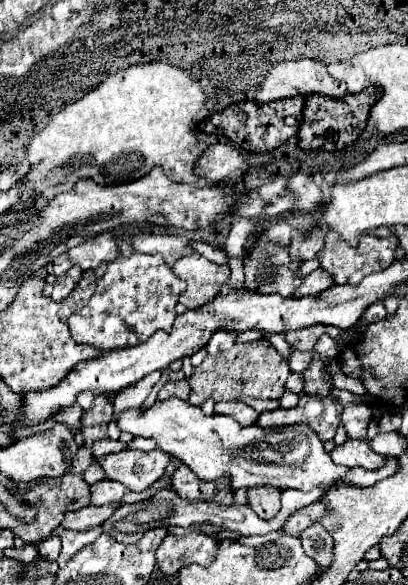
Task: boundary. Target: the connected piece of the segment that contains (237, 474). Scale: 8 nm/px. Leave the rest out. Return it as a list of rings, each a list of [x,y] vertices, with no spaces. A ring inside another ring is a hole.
[[[180,398],[156,402],[148,412],[126,410],[120,416],[118,426],[122,432],[154,438],[164,452],[176,456],[200,480],[214,482],[228,478],[232,490],[276,486],[280,490],[294,488],[308,492],[320,484],[338,484],[338,480],[348,472],[348,468],[332,462],[318,434],[310,426],[244,428],[228,416],[206,416],[198,406],[192,406]]]

